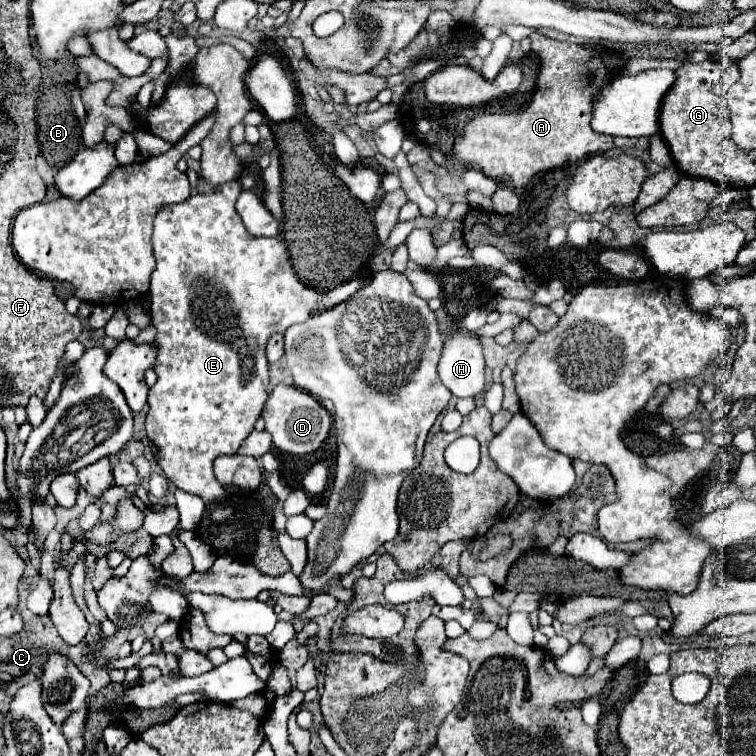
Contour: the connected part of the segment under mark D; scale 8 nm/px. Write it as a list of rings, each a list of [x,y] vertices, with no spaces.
[[[286,384],[274,386],[262,410],[262,418],[266,422],[266,430],[272,434],[274,446],[282,452],[296,454],[296,456],[316,452],[320,444],[326,440],[328,430],[332,426],[332,418],[328,410],[324,410],[324,406],[320,406],[310,394]]]

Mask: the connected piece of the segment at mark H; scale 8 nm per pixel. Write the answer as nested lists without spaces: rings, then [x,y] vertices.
[[[454,332],[444,338],[444,354],[438,364],[442,384],[458,398],[478,398],[486,392],[484,358],[480,338],[472,332]]]

